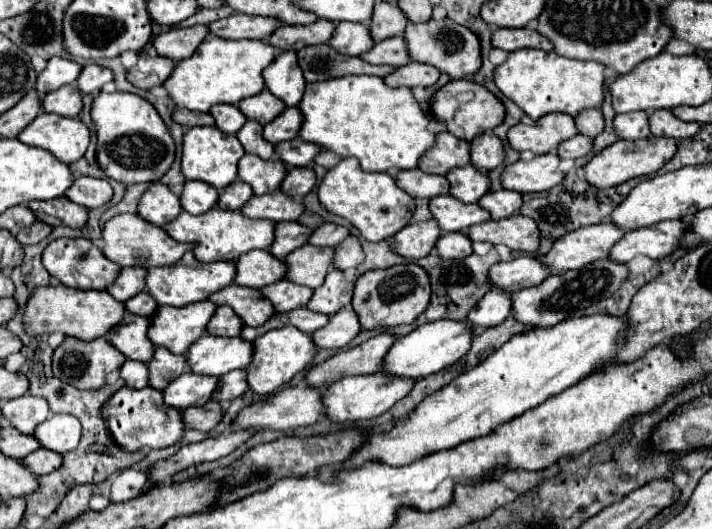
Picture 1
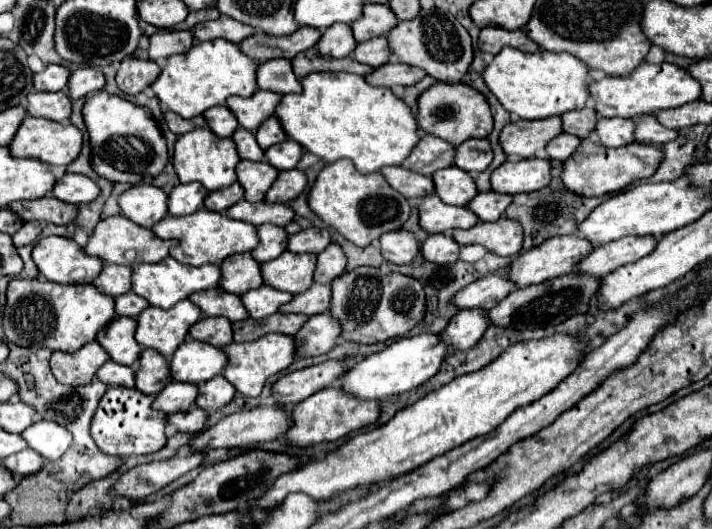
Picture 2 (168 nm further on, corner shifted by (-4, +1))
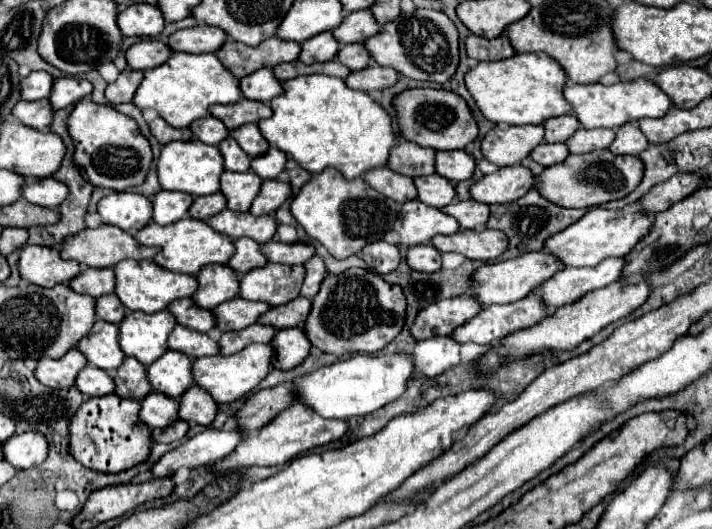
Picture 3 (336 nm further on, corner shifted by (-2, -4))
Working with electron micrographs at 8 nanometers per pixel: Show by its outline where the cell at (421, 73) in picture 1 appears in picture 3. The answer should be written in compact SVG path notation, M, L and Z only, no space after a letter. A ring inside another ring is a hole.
M369 64L363 70L351 72L351 76L347 76L345 84L353 90L363 90L363 92L371 92L371 90L383 90L389 88L397 82L399 74L393 72L393 68L383 68L379 64Z

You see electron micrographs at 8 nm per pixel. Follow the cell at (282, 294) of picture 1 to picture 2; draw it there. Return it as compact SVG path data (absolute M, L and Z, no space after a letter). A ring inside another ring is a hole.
M259 287L259 289L251 289L245 295L241 295L251 319L265 319L273 313L279 311L281 305L289 303L293 299L293 295L289 295L287 291L277 291L275 287Z

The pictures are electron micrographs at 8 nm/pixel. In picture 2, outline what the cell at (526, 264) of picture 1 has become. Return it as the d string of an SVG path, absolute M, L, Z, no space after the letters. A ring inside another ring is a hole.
M507 269L495 271L493 275L487 275L485 279L477 279L469 287L461 289L455 295L455 303L459 309L471 309L471 307L481 307L489 311L489 307L495 307L509 291L515 291L517 285L509 283L509 275L505 275Z

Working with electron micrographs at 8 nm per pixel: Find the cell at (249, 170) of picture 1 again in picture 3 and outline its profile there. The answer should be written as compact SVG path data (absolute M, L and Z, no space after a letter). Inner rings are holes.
M223 172L221 174L221 192L227 200L227 208L233 212L247 212L253 198L259 194L261 178L253 172Z

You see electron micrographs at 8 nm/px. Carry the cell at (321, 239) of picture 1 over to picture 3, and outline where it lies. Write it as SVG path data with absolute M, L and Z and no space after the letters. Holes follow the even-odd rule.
M267 242L267 244L261 244L261 250L263 250L263 256L267 258L267 262L273 262L273 264L289 264L289 266L303 264L315 252L313 246L299 244L299 242L295 242L295 244Z

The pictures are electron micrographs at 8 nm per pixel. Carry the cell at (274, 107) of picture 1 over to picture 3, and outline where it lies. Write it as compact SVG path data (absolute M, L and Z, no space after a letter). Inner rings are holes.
M239 100L235 104L215 104L211 106L211 116L219 118L227 130L235 130L243 124L249 122L259 122L263 118L271 116L271 108L263 102L253 102L253 100Z

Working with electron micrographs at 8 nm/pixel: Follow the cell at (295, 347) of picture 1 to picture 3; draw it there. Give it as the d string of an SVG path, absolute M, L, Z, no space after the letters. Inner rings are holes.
M249 344L241 352L233 356L203 356L199 360L193 360L193 384L203 388L213 396L217 404L229 404L243 396L247 396L271 370L271 356L273 348L269 344Z

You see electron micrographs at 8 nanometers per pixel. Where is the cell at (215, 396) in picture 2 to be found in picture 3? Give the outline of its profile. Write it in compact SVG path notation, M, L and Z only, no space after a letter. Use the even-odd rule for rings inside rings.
M191 386L183 396L179 398L179 420L195 422L195 424L211 424L217 414L217 402L201 388Z

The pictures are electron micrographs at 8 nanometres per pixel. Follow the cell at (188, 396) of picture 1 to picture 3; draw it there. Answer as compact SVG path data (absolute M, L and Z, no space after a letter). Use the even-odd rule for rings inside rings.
M151 392L141 402L139 418L149 428L165 428L167 424L173 424L177 420L177 410L179 410L177 400L167 398L167 396L159 394L159 392Z

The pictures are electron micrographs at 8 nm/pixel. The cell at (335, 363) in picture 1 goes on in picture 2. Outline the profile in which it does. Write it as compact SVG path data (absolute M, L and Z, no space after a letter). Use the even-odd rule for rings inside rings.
M331 359L319 365L305 367L301 371L287 373L273 385L273 397L285 407L301 403L309 395L337 383L341 375L345 375L345 369L349 371L349 365L349 359Z

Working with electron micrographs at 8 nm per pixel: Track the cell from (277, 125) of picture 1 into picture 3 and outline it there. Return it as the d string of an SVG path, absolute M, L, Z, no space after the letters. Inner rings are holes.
M243 124L243 128L237 128L235 132L229 132L237 144L249 154L249 156L259 156L263 152L267 152L269 144L267 140L261 136L257 124Z

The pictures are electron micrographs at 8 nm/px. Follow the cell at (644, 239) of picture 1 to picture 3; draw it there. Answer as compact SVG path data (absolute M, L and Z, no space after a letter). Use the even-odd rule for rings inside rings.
M607 258L593 268L565 268L547 278L533 292L541 296L547 308L561 308L565 304L573 304L591 290L605 288L619 280L621 270L623 258Z

